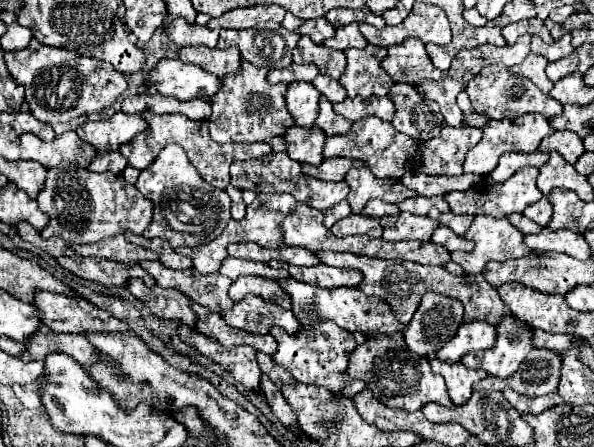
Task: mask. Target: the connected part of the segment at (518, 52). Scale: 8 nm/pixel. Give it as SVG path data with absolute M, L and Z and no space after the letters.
M525 34L513 46L496 47L491 44L482 45L487 46L485 48L487 52L483 52L483 58L487 62L503 63L506 66L521 64L525 60L525 56L529 54L529 40L531 40L531 36Z

